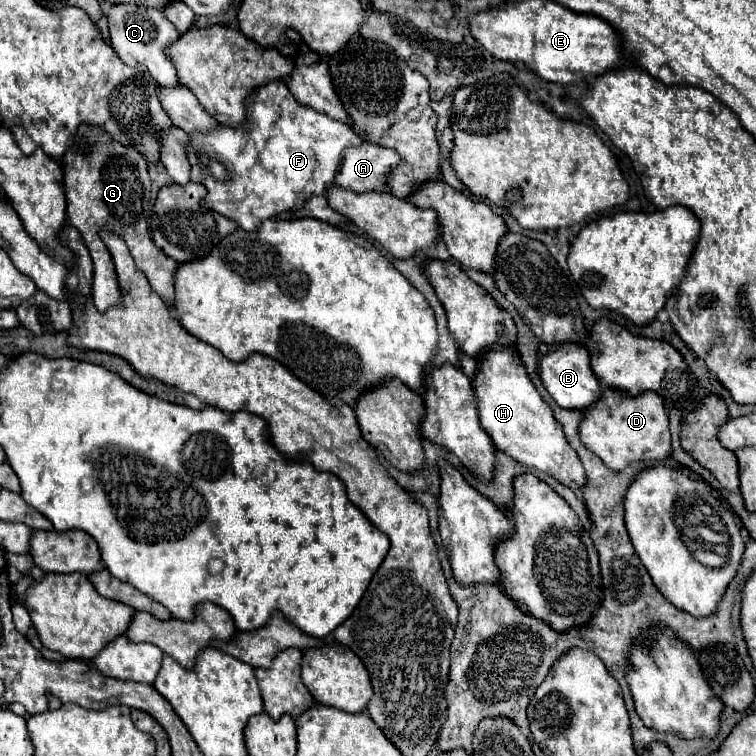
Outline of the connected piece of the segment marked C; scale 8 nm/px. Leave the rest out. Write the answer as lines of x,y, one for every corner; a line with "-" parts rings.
111,6
107,18
109,18
111,46
125,64
129,66
131,62
143,64
149,70
149,74
155,78
155,82
159,82
161,86
179,84
175,66
165,54
165,48
179,38
179,32
175,30
175,26
171,26
171,22
163,16
161,10
143,10
139,6

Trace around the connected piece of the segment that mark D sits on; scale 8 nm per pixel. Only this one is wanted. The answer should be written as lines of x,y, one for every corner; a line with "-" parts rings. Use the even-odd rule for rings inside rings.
607,388
601,400
585,410
583,422
579,424
579,438
611,470
621,470
631,462
655,462
671,456
669,418
659,394
629,396
621,390

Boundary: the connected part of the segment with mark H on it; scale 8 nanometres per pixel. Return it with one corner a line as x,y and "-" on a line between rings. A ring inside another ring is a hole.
487,350
479,358
477,374
473,378
473,390
477,396
477,412
483,430
493,440
495,448
515,458
525,466
533,466
561,484
585,484
585,470
579,456
569,446
559,422
555,422
551,408
539,396
525,372
525,366
515,350

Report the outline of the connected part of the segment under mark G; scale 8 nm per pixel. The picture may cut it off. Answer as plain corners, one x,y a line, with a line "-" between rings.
79,126
79,142
83,142
83,146
87,144
87,156
83,156
83,152
79,152
79,150
67,150
67,154
63,154
63,162
61,162
63,188
65,188
65,196
67,196
67,218
81,232
89,252
91,252
91,258
93,258
93,302
95,302
97,310
105,312
109,306
117,306
121,302
121,290
117,284
111,254
107,252
107,246
103,244
103,240
99,238
99,230
103,226
117,232
127,242
129,252
131,252
137,268
141,272
145,272
151,288
169,306
173,306
173,276
175,276
177,262
167,258
153,244
149,230
147,230
147,212
151,210
151,180
149,180
145,158
139,154
139,150
135,150
135,146
123,146
121,142
115,142
109,134
103,134
103,130
99,130
99,126

